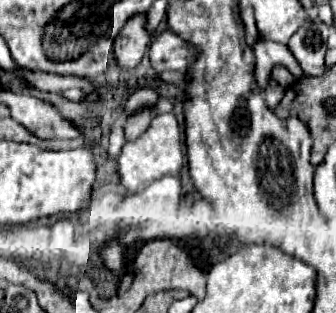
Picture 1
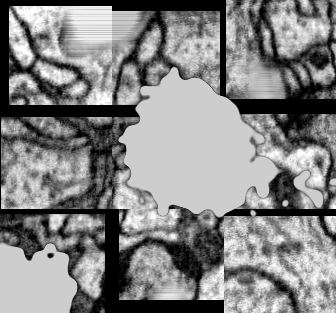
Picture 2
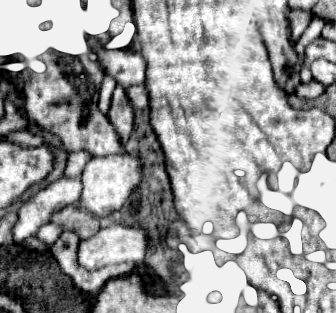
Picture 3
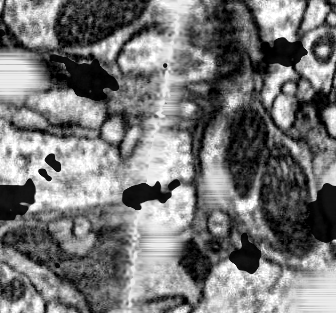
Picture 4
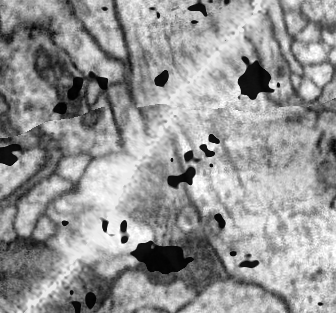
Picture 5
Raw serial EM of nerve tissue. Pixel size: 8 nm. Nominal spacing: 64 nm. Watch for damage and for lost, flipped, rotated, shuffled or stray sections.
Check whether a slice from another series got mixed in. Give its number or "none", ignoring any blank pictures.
none

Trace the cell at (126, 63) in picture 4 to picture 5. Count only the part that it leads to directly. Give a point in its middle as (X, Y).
(128, 118)

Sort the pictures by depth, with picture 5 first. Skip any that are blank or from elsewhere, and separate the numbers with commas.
5, 3, 2, 1, 4

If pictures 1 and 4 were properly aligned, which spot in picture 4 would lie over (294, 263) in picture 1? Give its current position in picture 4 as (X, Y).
(283, 272)

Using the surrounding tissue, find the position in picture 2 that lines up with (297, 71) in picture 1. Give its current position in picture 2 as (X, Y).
(306, 84)

